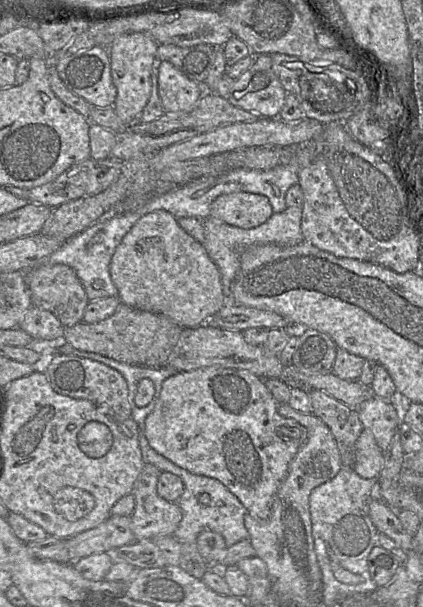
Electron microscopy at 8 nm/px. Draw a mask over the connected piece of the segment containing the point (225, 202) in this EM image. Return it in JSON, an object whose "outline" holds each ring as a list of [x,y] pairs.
{"outline":[[[248,192],[218,196],[210,206],[209,217],[227,225],[251,229],[265,223],[273,215],[267,197]]]}

